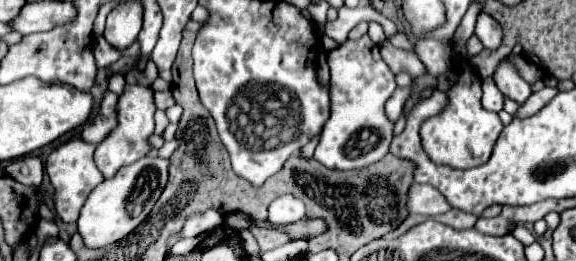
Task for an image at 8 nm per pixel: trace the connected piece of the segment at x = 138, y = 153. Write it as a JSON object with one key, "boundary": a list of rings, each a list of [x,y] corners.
{"boundary":[[[125,84],[125,90],[117,102],[117,126],[95,150],[95,164],[101,170],[103,178],[113,178],[119,168],[129,166],[139,158],[147,156],[147,152],[151,150],[149,136],[155,129],[154,115],[153,92],[141,84]]]}

